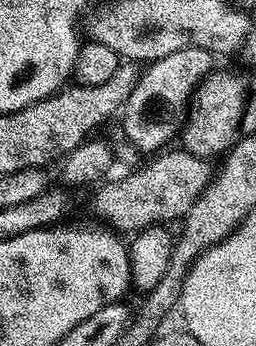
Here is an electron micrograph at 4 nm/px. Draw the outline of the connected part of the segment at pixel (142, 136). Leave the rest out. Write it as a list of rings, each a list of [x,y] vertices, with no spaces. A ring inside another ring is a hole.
[[[195,56],[163,57],[151,62],[145,68],[148,70],[145,73],[143,70],[137,76],[136,86],[126,106],[127,112],[123,114],[123,117],[125,116],[124,133],[142,152],[155,154],[172,143],[167,143],[167,141],[172,141],[175,137],[177,140],[186,121],[186,106],[191,102],[193,93],[196,92],[197,78],[205,72],[203,63],[195,61],[192,57]]]

